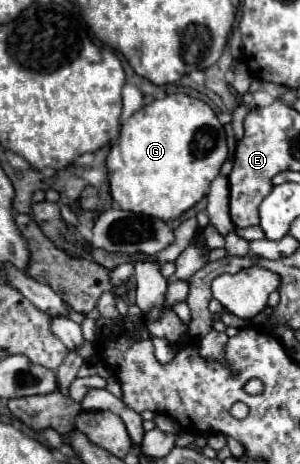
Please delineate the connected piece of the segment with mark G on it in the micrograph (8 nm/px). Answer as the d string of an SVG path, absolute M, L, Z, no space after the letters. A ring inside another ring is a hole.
M186 94L154 100L124 122L118 144L108 156L112 200L122 210L164 222L176 220L204 198L226 158L224 128L206 102Z

